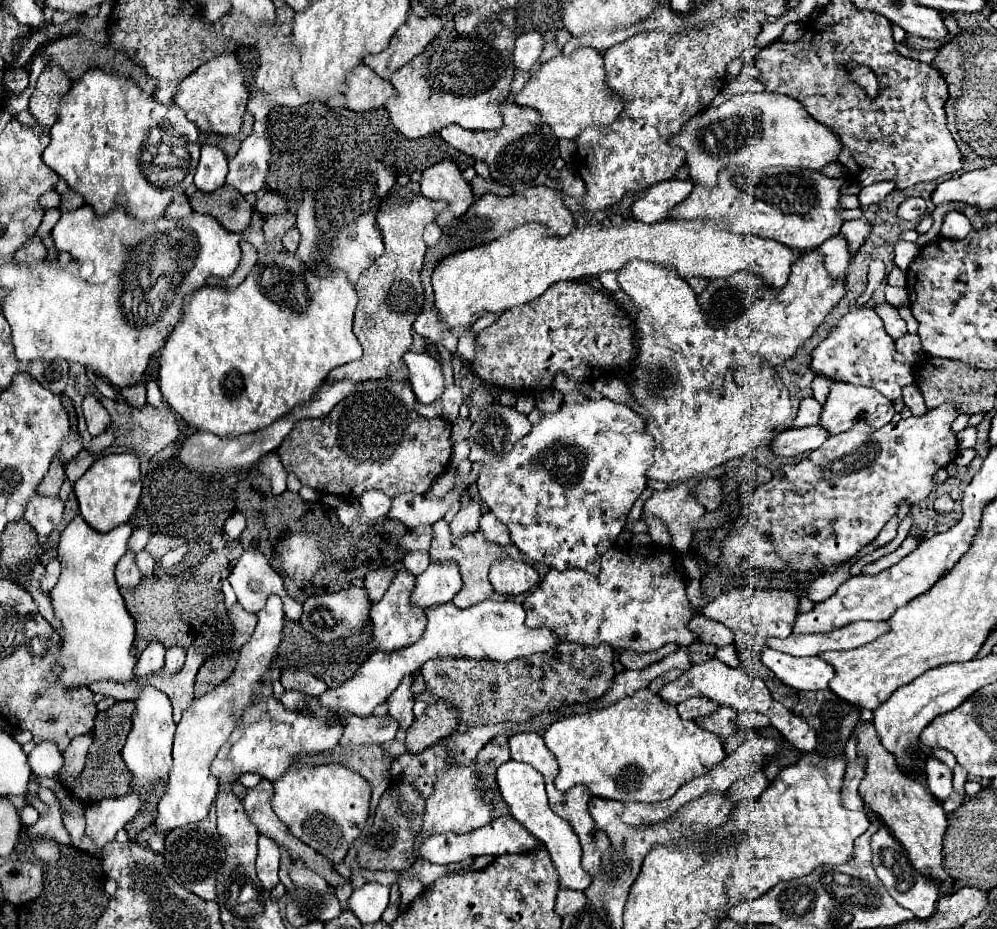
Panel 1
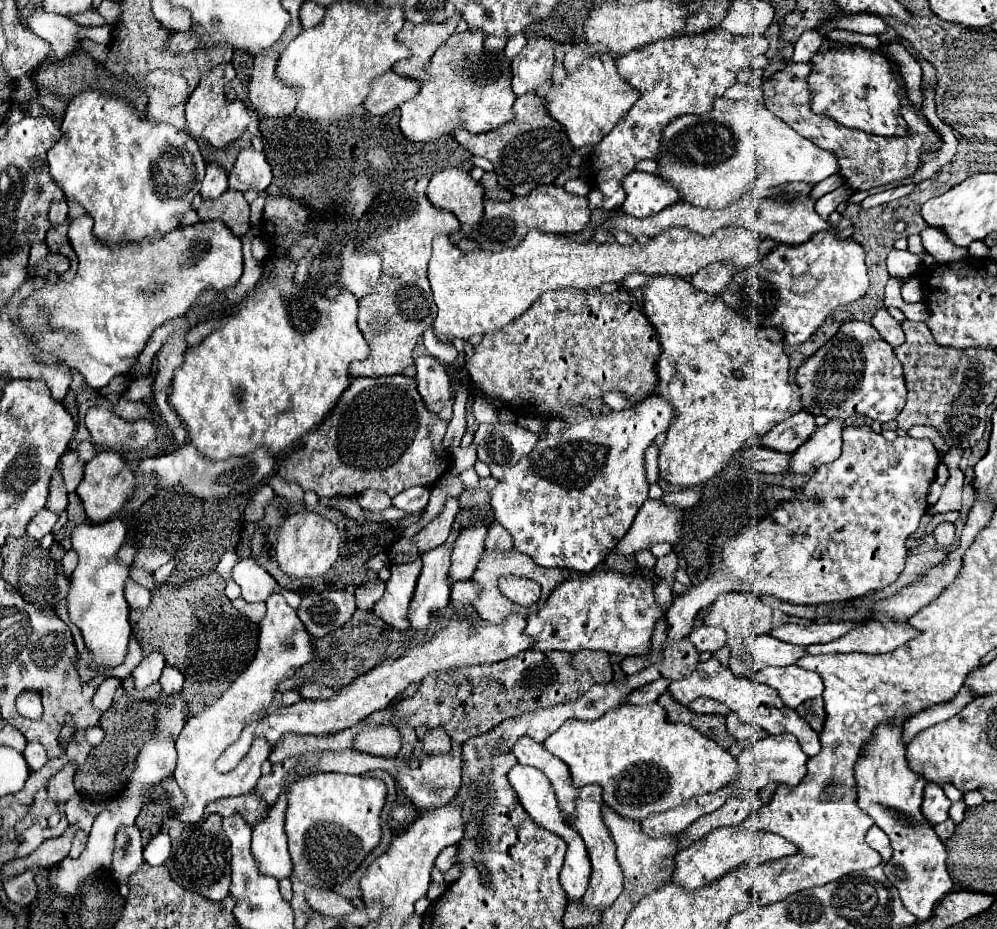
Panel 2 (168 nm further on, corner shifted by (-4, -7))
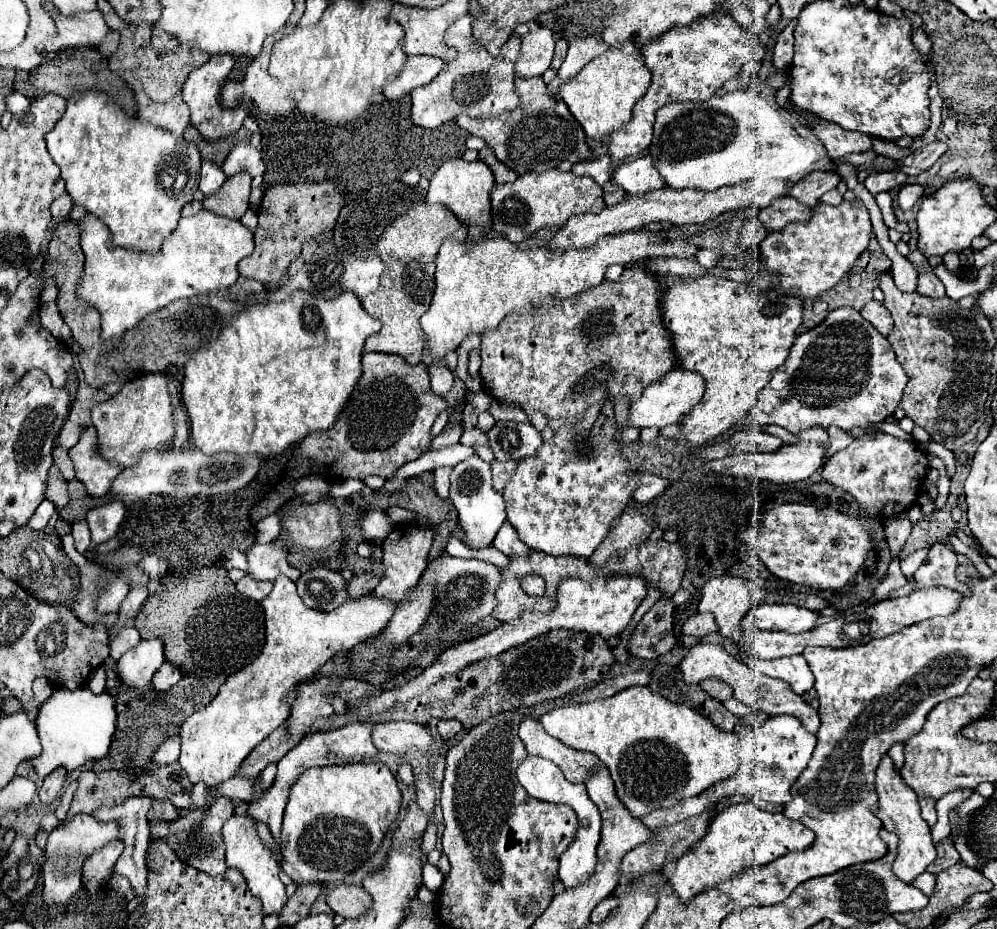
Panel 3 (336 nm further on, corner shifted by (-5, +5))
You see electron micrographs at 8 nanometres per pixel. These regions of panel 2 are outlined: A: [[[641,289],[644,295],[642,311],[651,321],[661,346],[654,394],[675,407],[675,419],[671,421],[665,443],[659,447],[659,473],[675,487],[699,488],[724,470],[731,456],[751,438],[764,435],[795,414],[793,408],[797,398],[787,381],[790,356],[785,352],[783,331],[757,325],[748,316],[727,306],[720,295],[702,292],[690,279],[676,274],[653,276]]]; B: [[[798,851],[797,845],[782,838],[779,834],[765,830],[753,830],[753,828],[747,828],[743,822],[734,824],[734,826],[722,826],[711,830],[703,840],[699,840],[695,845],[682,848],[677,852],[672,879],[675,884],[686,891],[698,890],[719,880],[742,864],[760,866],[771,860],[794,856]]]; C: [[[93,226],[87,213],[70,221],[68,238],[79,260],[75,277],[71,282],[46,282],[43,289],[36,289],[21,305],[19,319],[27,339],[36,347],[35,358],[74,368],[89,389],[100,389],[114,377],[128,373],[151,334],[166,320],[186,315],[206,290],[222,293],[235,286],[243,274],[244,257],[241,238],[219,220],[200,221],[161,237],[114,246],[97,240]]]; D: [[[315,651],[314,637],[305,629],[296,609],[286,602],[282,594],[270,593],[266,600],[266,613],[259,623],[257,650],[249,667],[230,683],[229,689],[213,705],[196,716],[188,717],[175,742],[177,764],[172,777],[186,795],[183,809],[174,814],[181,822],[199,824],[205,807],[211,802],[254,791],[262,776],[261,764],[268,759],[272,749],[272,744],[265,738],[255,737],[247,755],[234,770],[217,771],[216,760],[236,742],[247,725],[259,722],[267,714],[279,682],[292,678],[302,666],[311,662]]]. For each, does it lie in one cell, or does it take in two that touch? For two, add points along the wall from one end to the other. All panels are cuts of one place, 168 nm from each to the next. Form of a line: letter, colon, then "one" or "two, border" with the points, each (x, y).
A: one
B: one
C: one
D: one

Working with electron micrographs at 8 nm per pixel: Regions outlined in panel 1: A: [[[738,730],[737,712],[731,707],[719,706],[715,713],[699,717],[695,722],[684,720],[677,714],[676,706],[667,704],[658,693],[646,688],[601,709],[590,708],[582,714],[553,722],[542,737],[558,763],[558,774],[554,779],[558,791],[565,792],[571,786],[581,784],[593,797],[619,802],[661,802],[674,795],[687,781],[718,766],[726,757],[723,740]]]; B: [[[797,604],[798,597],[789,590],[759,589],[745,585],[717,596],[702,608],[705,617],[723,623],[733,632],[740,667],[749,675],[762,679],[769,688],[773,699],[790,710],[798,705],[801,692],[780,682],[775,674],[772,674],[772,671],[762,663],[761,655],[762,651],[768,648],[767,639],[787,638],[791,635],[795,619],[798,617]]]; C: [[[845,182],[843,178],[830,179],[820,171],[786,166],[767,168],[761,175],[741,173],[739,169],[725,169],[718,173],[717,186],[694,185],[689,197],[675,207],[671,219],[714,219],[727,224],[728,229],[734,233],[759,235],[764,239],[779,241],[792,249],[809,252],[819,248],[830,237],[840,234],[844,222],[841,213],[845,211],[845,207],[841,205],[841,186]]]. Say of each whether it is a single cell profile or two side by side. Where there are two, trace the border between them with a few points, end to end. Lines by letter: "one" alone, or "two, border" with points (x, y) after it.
A: two, border (693, 722), (704, 730), (714, 732), (722, 740)
B: one
C: one

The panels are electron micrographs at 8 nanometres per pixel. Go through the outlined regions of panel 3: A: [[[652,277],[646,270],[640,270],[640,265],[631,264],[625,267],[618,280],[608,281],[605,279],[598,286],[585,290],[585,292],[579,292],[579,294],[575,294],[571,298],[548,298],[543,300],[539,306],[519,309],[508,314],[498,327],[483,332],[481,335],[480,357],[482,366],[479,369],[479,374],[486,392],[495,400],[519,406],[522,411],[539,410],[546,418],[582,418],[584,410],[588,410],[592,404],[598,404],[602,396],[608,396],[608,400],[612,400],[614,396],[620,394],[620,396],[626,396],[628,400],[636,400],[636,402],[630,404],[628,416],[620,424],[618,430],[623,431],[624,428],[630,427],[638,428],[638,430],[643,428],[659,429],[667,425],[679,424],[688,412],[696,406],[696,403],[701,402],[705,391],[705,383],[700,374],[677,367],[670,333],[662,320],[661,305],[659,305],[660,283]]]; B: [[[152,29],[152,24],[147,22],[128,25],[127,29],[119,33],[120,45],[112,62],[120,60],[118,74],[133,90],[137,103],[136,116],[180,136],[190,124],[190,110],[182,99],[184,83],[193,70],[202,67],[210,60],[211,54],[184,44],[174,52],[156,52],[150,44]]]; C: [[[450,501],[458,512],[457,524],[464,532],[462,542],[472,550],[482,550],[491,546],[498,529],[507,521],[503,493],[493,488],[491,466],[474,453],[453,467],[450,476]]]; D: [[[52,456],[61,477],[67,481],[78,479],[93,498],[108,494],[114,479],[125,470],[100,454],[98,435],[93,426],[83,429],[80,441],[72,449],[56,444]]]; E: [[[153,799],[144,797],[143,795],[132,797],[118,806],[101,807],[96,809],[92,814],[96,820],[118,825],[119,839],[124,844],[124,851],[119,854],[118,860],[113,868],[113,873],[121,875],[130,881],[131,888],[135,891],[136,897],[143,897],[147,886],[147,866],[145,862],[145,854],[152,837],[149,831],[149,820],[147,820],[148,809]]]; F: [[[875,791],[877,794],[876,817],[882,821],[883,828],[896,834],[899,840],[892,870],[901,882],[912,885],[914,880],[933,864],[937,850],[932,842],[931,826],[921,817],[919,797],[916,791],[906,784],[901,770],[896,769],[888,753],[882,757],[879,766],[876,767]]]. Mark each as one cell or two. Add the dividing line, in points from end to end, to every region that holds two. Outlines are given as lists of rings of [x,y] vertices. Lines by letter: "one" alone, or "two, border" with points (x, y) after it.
A: two, border (676, 367), (670, 369), (662, 377), (652, 381), (641, 392), (637, 400)
B: one
C: one
D: two, border (69, 449), (68, 455), (73, 464), (75, 478)
E: one
F: one

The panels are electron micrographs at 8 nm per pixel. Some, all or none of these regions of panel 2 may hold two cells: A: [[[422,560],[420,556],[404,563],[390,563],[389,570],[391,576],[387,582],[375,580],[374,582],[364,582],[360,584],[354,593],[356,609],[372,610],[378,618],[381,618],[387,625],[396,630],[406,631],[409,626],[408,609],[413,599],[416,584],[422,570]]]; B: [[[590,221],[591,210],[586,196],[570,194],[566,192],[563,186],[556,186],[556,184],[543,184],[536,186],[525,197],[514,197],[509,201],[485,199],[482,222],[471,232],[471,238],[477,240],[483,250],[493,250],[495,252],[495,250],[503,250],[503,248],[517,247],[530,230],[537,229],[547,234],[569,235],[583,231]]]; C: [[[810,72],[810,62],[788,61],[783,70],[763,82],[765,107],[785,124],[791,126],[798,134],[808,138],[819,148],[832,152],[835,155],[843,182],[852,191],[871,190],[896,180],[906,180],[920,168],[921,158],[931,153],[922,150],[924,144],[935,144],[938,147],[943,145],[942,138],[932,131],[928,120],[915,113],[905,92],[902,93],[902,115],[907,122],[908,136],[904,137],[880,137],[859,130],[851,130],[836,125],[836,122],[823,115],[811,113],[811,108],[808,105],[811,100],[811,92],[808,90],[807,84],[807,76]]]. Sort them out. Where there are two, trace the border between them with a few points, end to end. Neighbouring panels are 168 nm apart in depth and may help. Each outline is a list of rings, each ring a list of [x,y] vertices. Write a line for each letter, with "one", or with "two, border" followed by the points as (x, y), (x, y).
A: two, border (386, 582), (382, 596), (372, 608)
B: one
C: one

